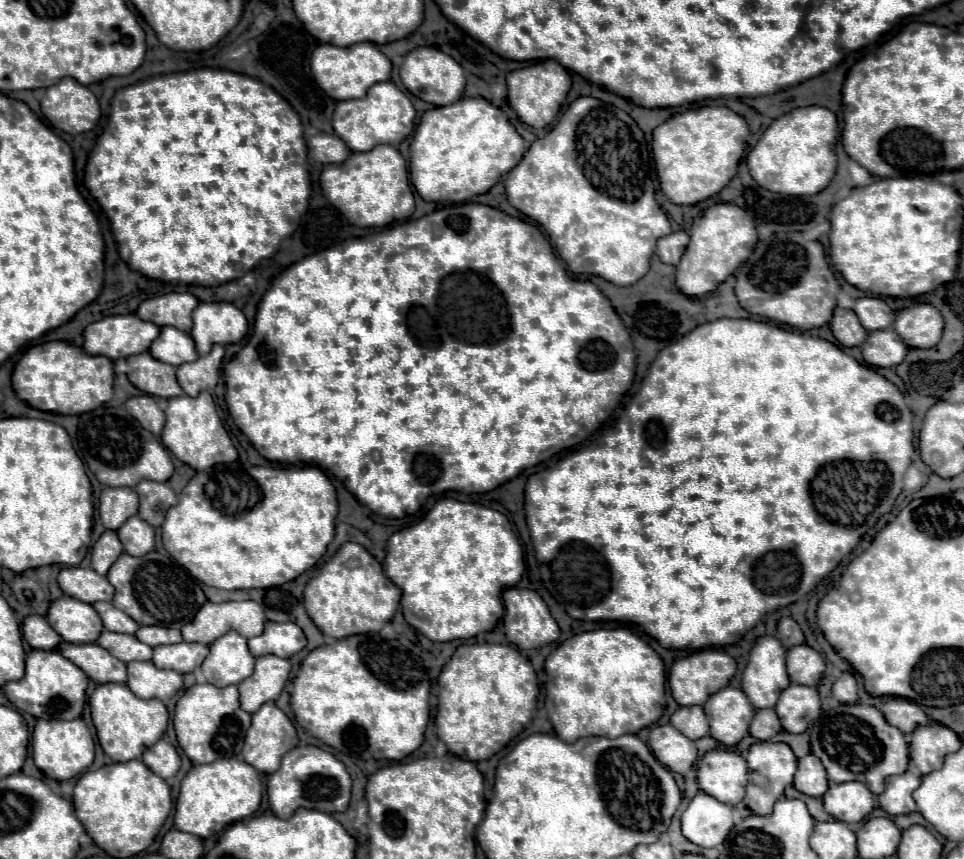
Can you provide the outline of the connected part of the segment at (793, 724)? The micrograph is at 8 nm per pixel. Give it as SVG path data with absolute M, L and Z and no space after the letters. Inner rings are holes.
M790 684L780 692L776 714L782 728L790 734L802 734L820 716L820 696L816 688L804 688L800 684Z

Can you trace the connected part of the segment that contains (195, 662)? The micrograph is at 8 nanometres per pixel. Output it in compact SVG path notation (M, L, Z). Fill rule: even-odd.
M168 644L168 646L156 646L152 662L156 668L168 668L180 674L188 674L194 668L198 668L204 658L208 656L208 646L206 644Z

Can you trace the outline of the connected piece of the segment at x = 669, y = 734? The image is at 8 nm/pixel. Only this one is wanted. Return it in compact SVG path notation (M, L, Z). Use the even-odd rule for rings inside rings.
M670 724L652 728L648 734L648 744L654 756L668 770L678 772L678 774L686 774L698 756L694 742L688 740L684 734L680 734Z

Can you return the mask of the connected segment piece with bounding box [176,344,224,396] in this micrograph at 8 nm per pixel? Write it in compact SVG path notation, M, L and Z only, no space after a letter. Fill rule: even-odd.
M216 344L208 356L200 356L196 362L178 366L176 378L188 396L198 396L202 390L214 390L220 378L220 366L224 358L224 346Z

